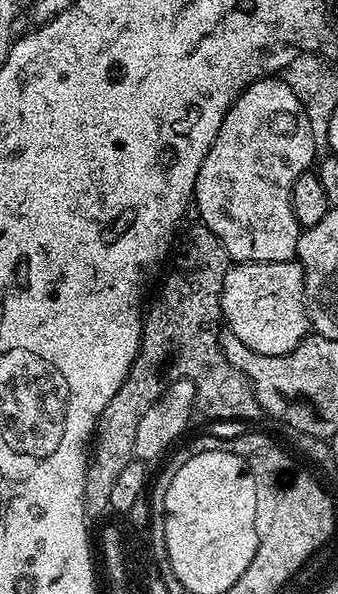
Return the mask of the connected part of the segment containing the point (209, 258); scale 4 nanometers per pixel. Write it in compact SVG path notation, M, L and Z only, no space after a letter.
M195 223L182 237L182 250L174 261L174 270L166 277L158 298L154 301L150 313L145 314L142 323L142 342L138 348L132 367L126 372L124 383L120 383L120 391L112 395L112 403L104 407L98 420L96 440L92 445L92 456L86 466L88 473L87 504L91 514L99 518L110 508L110 489L115 485L120 471L135 460L134 444L136 443L136 427L140 427L140 419L144 419L144 411L152 407L166 391L171 381L188 380L194 384L194 403L199 414L206 417L219 417L222 421L242 421L245 417L259 416L258 401L250 382L224 355L218 342L220 333L220 318L222 315L222 280L228 268L228 254L224 243L211 231L208 226Z

